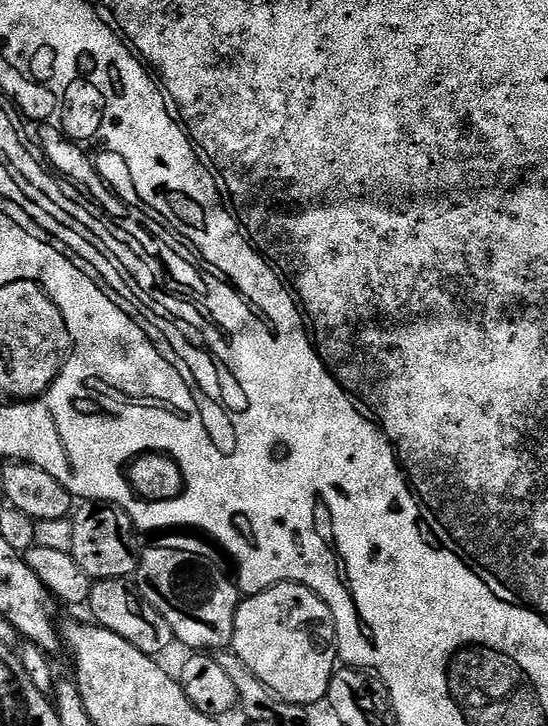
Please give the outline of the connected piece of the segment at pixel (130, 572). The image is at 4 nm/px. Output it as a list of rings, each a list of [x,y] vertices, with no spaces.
[[[90,500],[81,503],[71,517],[71,524],[72,557],[74,562],[78,562],[78,566],[82,566],[82,570],[86,570],[86,574],[92,581],[135,577],[142,551],[141,545],[136,545],[138,529],[132,523],[132,519],[116,504],[107,504],[105,500]]]

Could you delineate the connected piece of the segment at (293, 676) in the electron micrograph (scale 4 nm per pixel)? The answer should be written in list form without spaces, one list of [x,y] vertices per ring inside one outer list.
[[[275,584],[253,596],[244,596],[236,608],[230,648],[262,682],[266,682],[275,696],[301,706],[311,706],[325,699],[331,678],[338,669],[334,614],[330,614],[330,606],[305,584]]]

